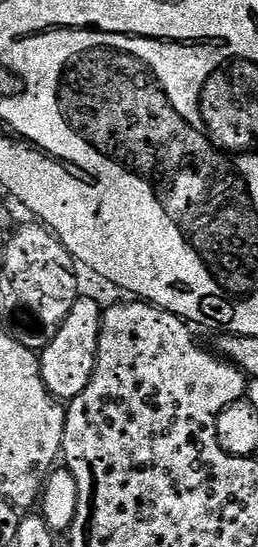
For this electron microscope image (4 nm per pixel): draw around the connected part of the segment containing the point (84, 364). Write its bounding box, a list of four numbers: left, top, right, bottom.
[39,293,103,401]

